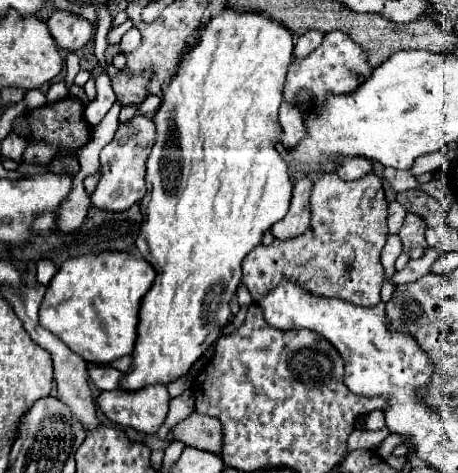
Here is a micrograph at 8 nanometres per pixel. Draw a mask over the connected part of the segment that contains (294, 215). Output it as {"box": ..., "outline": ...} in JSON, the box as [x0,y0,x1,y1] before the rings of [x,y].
{"box":[272,177,312,239],"outline":[[[302,177],[294,181],[290,209],[284,219],[272,225],[272,233],[276,239],[290,239],[302,235],[310,227],[310,193],[312,193],[312,179]]]}

